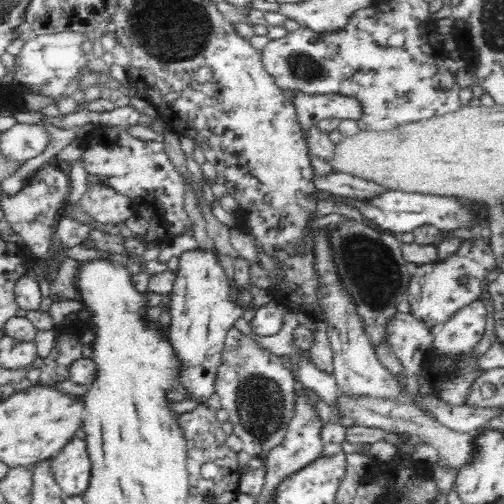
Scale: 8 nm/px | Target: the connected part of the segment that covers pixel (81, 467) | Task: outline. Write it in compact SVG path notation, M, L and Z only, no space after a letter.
M74 437L48 461L51 477L60 485L64 496L84 496L92 472L92 461L84 439Z

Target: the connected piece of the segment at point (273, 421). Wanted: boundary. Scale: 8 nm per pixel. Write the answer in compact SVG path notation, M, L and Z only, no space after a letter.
M235 325L228 328L223 356L216 375L215 392L221 398L221 408L228 411L233 433L243 444L243 450L253 457L264 456L282 442L290 420L294 417L294 375L292 358L276 356L259 350L251 339Z

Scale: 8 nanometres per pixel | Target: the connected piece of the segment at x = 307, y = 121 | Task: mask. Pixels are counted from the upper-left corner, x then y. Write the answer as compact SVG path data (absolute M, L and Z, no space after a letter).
M294 94L290 96L294 108L296 108L296 115L298 116L298 123L302 128L304 140L306 140L306 130L310 128L311 124L318 124L318 122L328 119L352 119L358 121L365 115L365 106L358 99L340 95L312 95L312 94Z

